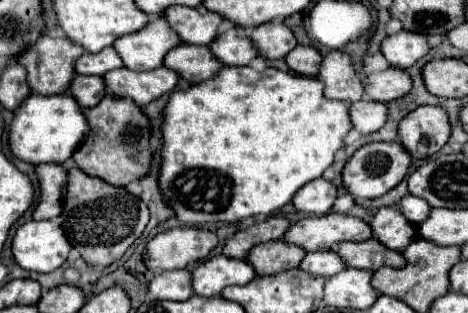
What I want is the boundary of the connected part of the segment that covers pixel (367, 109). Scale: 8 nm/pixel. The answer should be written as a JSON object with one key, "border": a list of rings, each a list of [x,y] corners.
{"border":[[[359,100],[351,104],[353,128],[361,134],[377,132],[387,120],[387,104],[375,100]]]}

